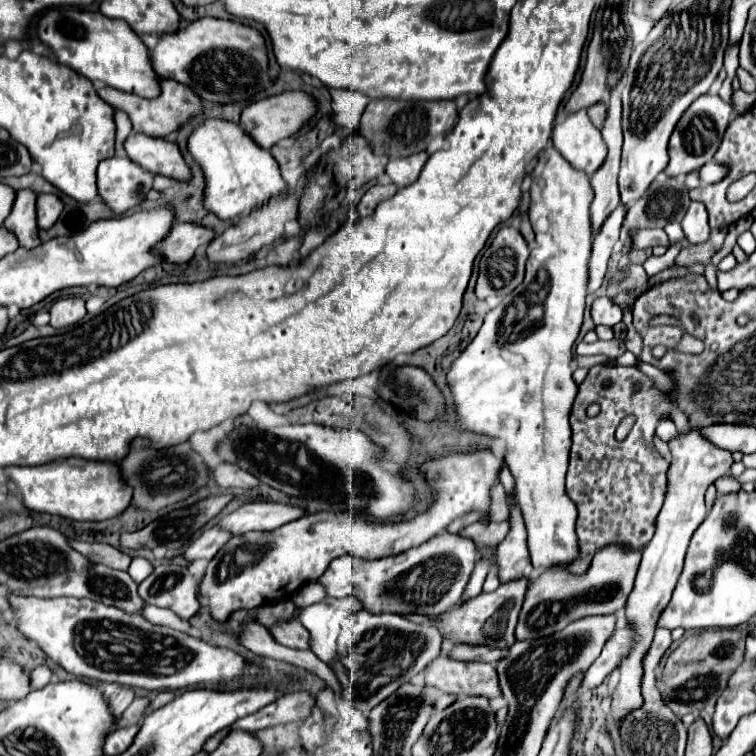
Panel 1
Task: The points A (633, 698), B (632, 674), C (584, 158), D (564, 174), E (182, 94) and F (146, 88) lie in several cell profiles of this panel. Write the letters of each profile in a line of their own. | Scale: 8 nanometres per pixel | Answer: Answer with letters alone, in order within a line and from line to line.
A B
C
D
E
F

